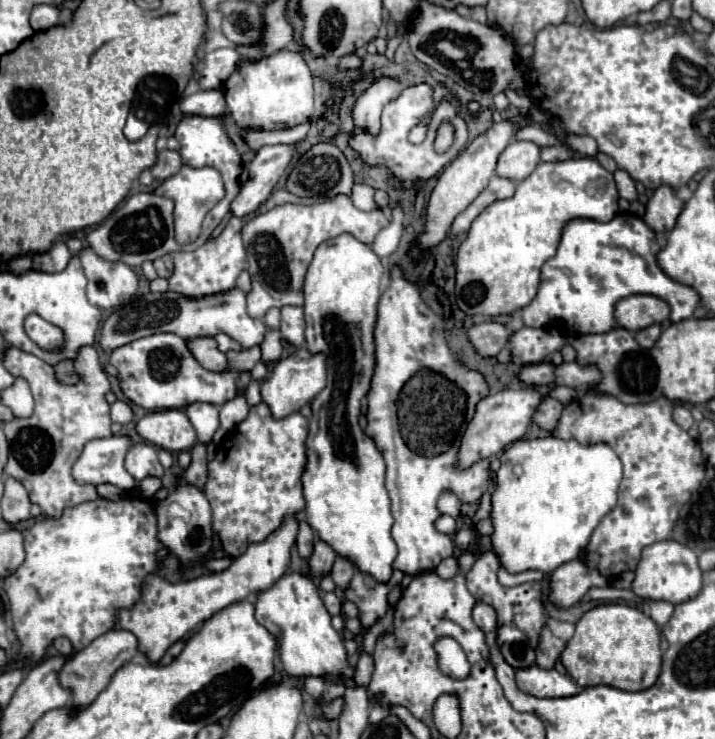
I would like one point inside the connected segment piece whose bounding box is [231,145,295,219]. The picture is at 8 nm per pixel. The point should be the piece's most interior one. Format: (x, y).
(270, 162)

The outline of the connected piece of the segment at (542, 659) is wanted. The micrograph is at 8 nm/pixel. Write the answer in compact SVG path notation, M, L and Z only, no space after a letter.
M549 627L543 629L541 639L539 639L539 649L537 649L537 665L541 669L553 669L555 663L559 661L561 653L565 649L565 641L555 637Z

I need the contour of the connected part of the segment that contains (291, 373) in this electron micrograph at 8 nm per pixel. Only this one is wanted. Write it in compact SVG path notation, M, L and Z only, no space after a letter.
M305 347L293 351L289 357L275 363L273 373L261 383L263 401L271 407L271 413L275 419L283 419L289 413L299 411L303 405L313 401L313 397L321 389L325 389L325 381L327 381L325 365L327 365L325 353L309 353Z

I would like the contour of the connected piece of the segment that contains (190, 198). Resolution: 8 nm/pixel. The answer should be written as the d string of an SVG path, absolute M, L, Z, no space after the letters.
M183 165L177 175L165 179L153 193L169 197L169 199L175 201L175 211L173 211L173 215L175 215L175 239L181 245L185 245L185 243L191 243L191 241L197 239L197 235L201 231L201 223L203 223L207 211L223 199L225 187L223 187L221 173L217 169L213 169L213 167L193 169L189 165Z

